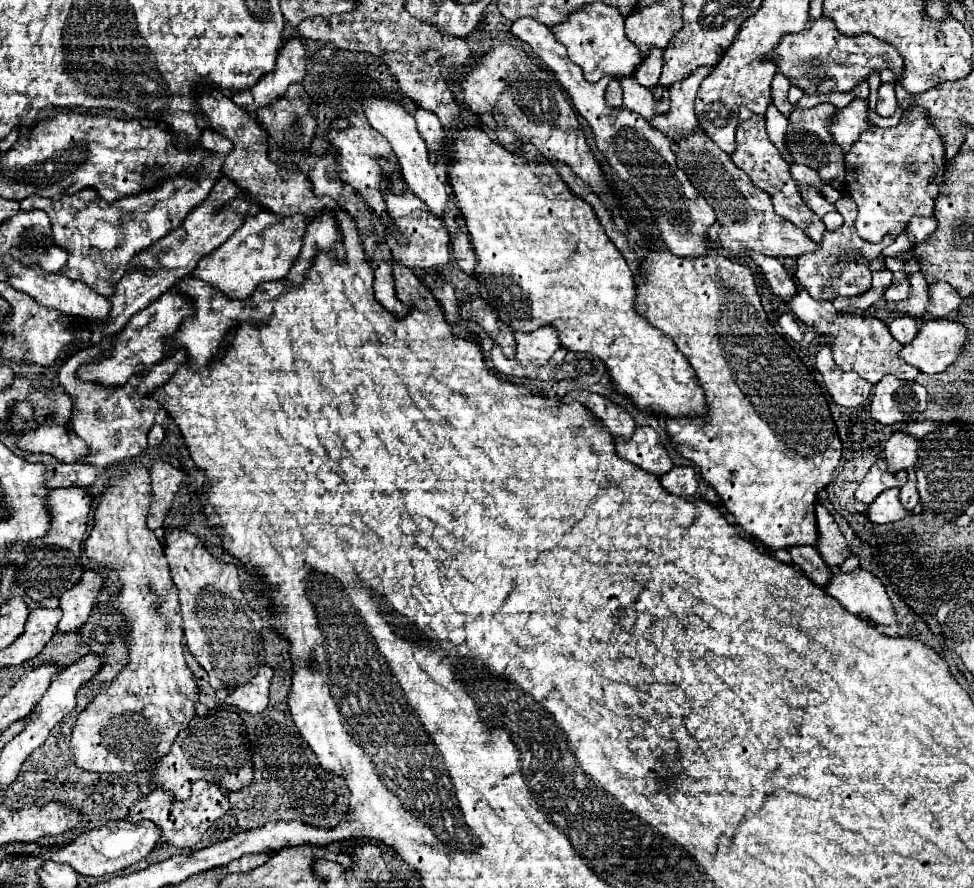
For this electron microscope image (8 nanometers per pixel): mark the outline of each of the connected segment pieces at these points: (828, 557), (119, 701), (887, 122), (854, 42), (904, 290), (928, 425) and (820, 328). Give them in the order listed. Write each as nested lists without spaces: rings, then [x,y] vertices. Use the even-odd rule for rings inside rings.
[[[816,503],[816,527],[818,527],[818,553],[828,565],[840,565],[850,553],[844,535],[824,505]]]
[[[124,465],[108,469],[108,483],[94,511],[94,527],[86,541],[86,555],[98,559],[100,567],[114,569],[120,575],[122,591],[112,595],[112,607],[120,607],[120,613],[132,623],[126,635],[126,645],[130,649],[128,665],[118,673],[110,687],[92,699],[86,711],[80,713],[76,727],[72,731],[72,755],[80,769],[94,773],[138,773],[150,771],[156,761],[168,755],[174,739],[182,729],[188,727],[196,715],[198,685],[190,673],[182,655],[182,617],[178,605],[178,591],[174,589],[168,561],[162,551],[162,543],[156,539],[154,531],[146,527],[146,515],[150,505],[150,475],[142,465]],[[154,595],[160,597],[162,609],[154,609]]]
[[[898,105],[895,114],[893,114],[893,116],[884,118],[880,117],[875,111],[868,108],[868,115],[870,121],[875,126],[880,128],[890,128],[890,127],[895,127],[900,122],[900,119],[902,117],[902,109],[900,105]]]
[[[822,15],[818,21],[808,19],[800,33],[788,33],[774,45],[770,59],[776,63],[778,73],[782,73],[792,87],[802,89],[808,95],[826,95],[826,93],[848,93],[854,87],[870,77],[870,73],[880,73],[882,69],[890,69],[896,79],[902,77],[904,61],[900,53],[886,41],[876,39],[874,35],[848,37],[838,33],[834,21]]]
[[[886,257],[886,267],[892,271],[894,279],[892,279],[892,285],[884,291],[882,299],[888,303],[896,303],[896,301],[906,299],[910,295],[910,285],[908,285],[908,277],[904,275],[904,267],[894,257]]]
[[[922,421],[922,423],[908,423],[906,431],[912,433],[914,437],[924,437],[928,431],[934,431],[936,427],[942,427],[944,423],[932,423],[932,421]]]
[[[804,289],[798,291],[798,297],[790,299],[788,307],[804,325],[812,327],[818,335],[826,339],[824,343],[830,345],[832,357],[840,369],[854,371],[872,385],[876,385],[886,373],[896,375],[898,379],[904,379],[904,381],[914,381],[916,375],[920,373],[918,369],[914,369],[912,365],[908,365],[898,357],[898,351],[902,349],[902,345],[894,341],[884,321],[876,317],[856,315],[856,313],[840,313],[834,309],[830,301],[816,301]]]

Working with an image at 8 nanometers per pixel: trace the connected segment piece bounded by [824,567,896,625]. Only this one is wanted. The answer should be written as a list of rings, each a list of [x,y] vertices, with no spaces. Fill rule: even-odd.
[[[854,569],[852,573],[838,573],[824,587],[828,595],[838,599],[850,613],[868,617],[870,621],[890,625],[896,621],[894,607],[886,595],[884,585],[866,569]]]

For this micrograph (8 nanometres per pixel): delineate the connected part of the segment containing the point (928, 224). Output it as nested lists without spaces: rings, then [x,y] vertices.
[[[916,217],[914,221],[910,221],[910,227],[908,227],[906,235],[908,235],[910,243],[920,243],[920,241],[924,241],[934,229],[936,229],[934,217]]]

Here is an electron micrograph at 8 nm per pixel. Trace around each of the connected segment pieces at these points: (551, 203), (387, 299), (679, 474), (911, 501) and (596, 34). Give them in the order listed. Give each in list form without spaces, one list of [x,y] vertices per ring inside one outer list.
[[[468,125],[454,131],[448,151],[452,159],[448,167],[450,185],[476,253],[474,281],[478,285],[478,297],[486,299],[498,311],[498,319],[522,333],[536,331],[544,325],[554,327],[564,349],[602,359],[614,379],[612,385],[628,395],[642,411],[670,417],[704,415],[704,393],[686,357],[676,351],[674,343],[660,329],[636,315],[636,285],[626,259],[606,237],[594,209],[568,191],[558,171],[542,153],[526,139],[522,141],[522,153],[508,151],[482,129]]]
[[[379,265],[374,270],[374,293],[376,293],[376,299],[396,317],[404,317],[404,313],[408,311],[398,299],[396,299],[396,293],[394,293],[394,280],[392,275],[391,265]]]
[[[672,467],[672,471],[660,477],[660,483],[668,493],[678,497],[694,497],[698,487],[692,467]]]
[[[914,471],[908,473],[906,485],[900,489],[900,503],[904,505],[906,511],[914,511],[914,507],[918,503],[918,491],[916,491],[916,485],[914,485]]]
[[[594,1],[572,11],[566,21],[550,27],[550,31],[558,41],[562,41],[562,45],[566,45],[568,57],[582,69],[588,83],[598,83],[602,75],[616,79],[632,77],[642,63],[638,47],[624,35],[624,19],[618,15],[618,9],[602,1]]]

